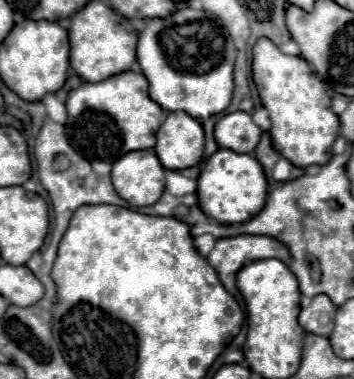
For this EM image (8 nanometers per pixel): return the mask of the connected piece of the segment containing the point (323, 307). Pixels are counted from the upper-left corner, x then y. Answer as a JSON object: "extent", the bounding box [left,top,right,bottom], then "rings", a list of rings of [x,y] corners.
{"extent":[298,295,338,337],"rings":[[[316,295],[312,297],[312,303],[300,311],[298,321],[304,327],[304,331],[328,337],[334,327],[336,309],[338,307],[326,295]]]}

